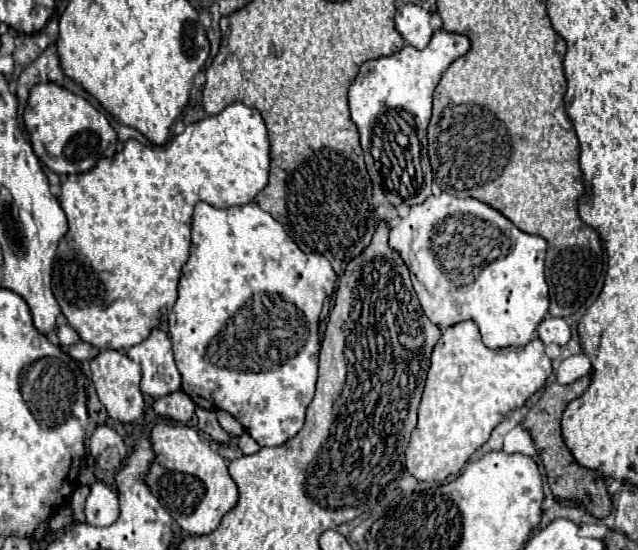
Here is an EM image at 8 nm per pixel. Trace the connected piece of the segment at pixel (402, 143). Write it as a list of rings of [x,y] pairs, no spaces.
[[[438,29],[426,49],[406,45],[402,51],[366,61],[348,91],[350,115],[358,125],[366,169],[374,185],[380,185],[392,205],[418,205],[430,195],[432,169],[424,131],[430,123],[432,93],[448,65],[466,55],[470,39],[460,33]]]

